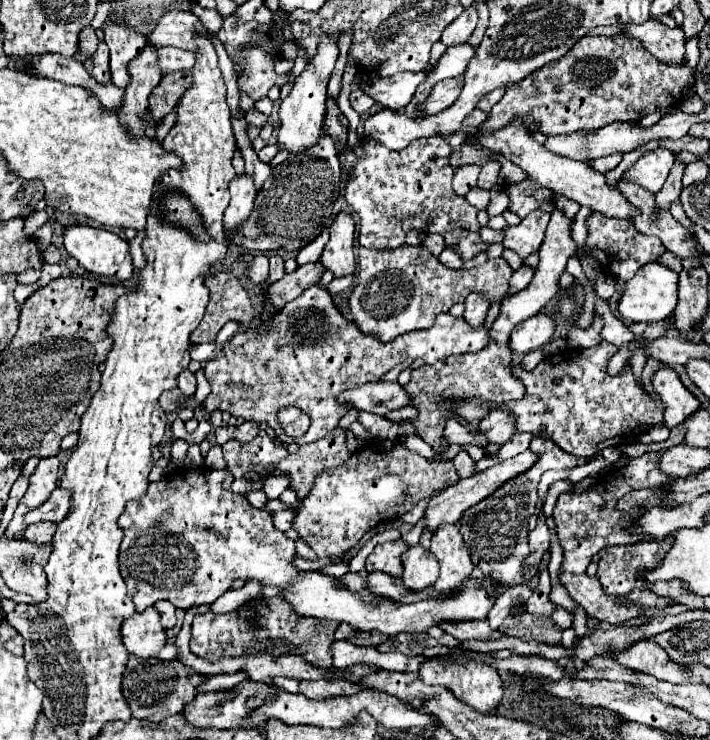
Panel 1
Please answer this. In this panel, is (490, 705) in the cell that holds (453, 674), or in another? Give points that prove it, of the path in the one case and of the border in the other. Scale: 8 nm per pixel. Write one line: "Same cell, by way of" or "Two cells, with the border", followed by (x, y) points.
Same cell, by way of (470, 690)

